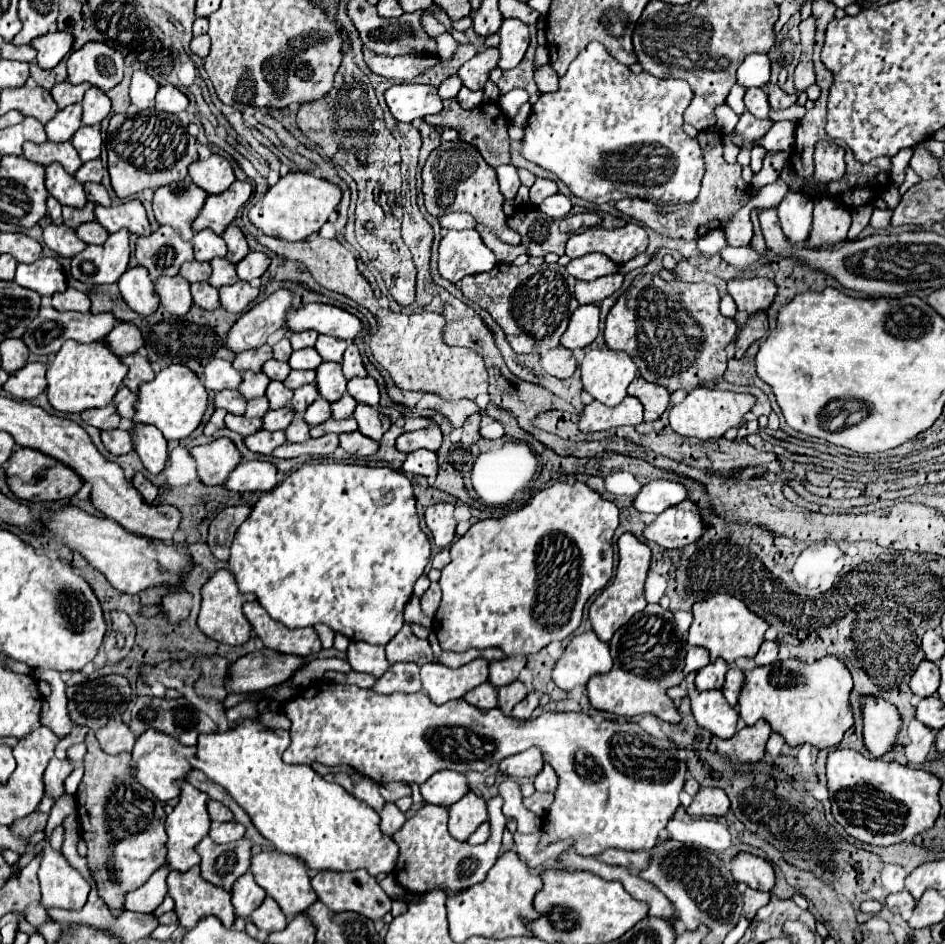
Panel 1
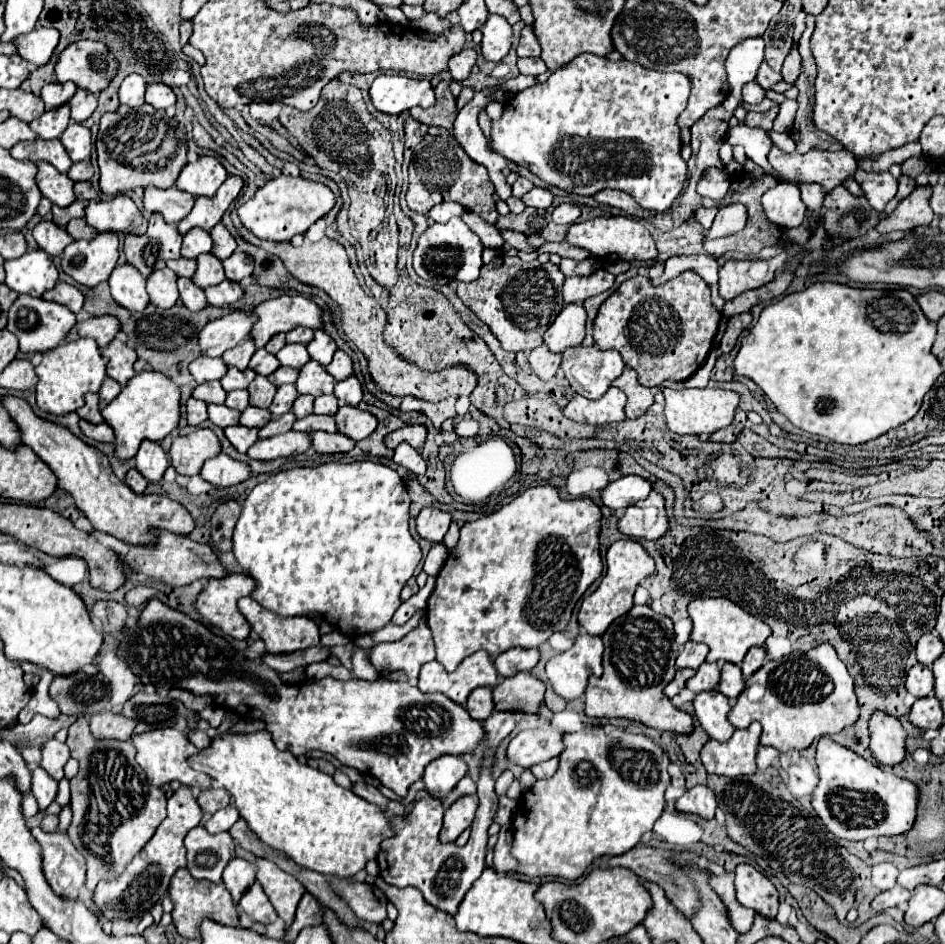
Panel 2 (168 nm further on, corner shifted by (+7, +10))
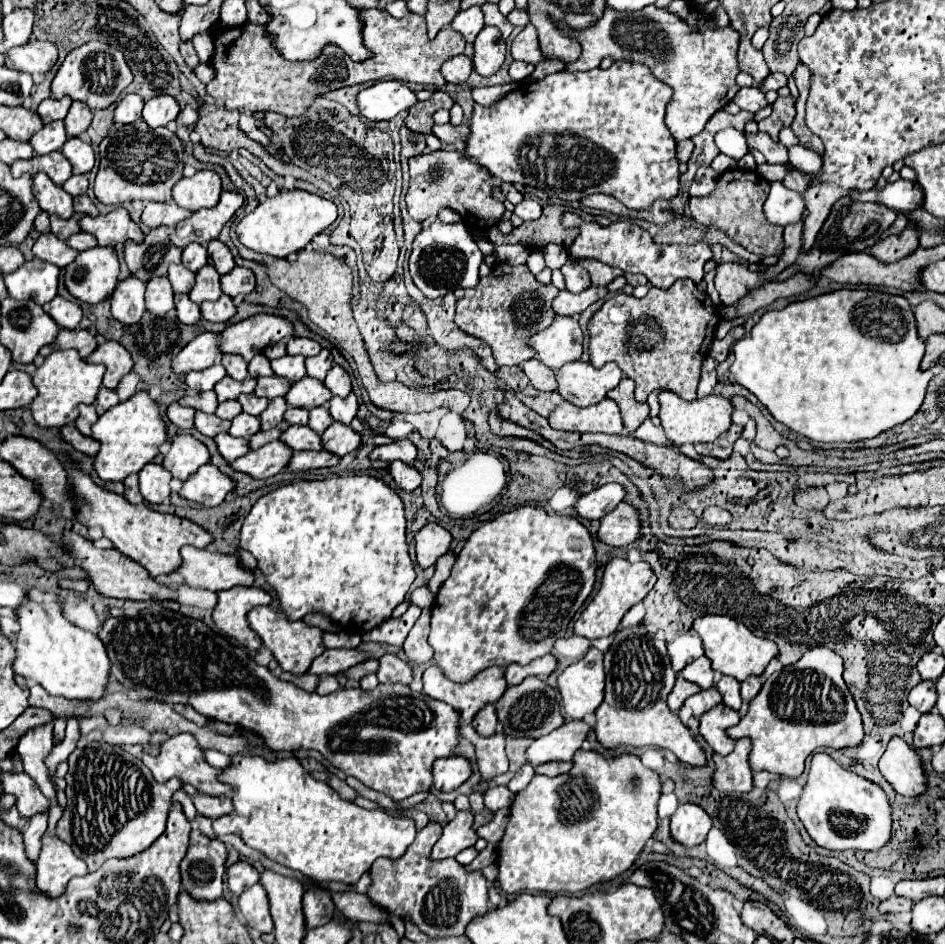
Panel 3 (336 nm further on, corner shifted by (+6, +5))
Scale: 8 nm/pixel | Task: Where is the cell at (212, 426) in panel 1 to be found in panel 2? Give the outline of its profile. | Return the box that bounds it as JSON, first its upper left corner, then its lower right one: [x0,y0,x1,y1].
[187,397,207,425]

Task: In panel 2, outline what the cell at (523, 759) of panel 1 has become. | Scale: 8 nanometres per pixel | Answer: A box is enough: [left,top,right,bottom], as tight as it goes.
[507,729,563,769]

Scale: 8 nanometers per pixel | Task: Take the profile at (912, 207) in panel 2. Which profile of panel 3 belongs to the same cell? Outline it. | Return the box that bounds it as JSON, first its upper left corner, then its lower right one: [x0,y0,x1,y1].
[870,226,918,264]

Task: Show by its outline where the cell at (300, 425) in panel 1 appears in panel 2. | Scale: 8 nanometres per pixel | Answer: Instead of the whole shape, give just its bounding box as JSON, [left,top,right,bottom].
[259,413,295,437]

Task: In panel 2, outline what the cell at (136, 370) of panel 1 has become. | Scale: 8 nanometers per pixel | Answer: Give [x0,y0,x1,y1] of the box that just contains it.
[101,339,137,387]

